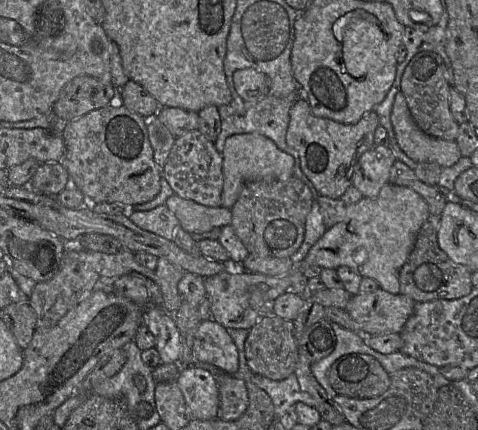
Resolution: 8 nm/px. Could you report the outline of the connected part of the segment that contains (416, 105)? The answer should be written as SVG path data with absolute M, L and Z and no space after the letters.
M422 51L414 55L407 64L400 91L406 98L411 115L419 128L426 134L448 141L455 141L459 124L450 109L450 72L443 58L434 51Z

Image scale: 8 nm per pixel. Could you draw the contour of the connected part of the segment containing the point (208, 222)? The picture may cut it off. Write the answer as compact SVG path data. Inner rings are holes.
M175 193L164 205L177 217L180 227L189 234L208 232L231 224L231 210L223 206L205 206Z

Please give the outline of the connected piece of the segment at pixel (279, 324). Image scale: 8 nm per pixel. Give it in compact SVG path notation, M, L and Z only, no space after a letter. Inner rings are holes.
M276 315L259 319L249 330L244 350L247 365L254 374L275 381L286 379L294 373L299 356L293 321Z

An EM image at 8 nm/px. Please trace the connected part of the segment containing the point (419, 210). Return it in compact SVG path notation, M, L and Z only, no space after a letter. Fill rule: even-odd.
M386 184L377 197L363 197L346 207L345 218L332 226L313 245L294 271L309 266L337 269L347 266L362 277L377 281L379 287L392 294L400 294L399 272L414 248L417 235L429 215L427 202L413 189Z

